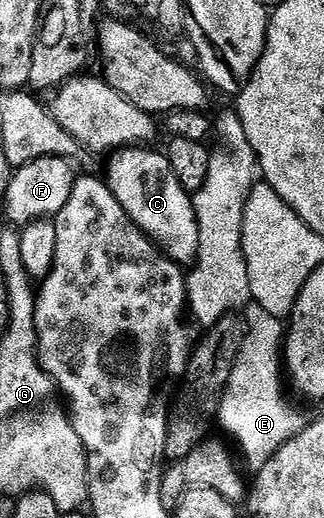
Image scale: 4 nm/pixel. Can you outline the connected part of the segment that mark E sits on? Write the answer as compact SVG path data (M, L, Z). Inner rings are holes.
M251 303L244 312L248 321L244 344L237 355L236 365L232 368L232 375L225 387L224 398L221 399L220 410L218 411L217 425L240 446L242 456L246 464L251 468L251 473L258 473L279 450L292 438L296 438L306 429L307 417L302 417L302 412L286 400L286 388L284 383L284 324L281 319L268 310L264 310L259 304Z

